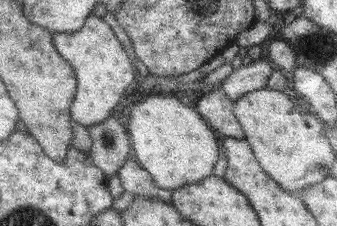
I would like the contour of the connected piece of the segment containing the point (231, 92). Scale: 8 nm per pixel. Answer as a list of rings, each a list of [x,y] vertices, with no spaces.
[[[254,60],[248,66],[234,69],[218,86],[231,101],[236,102],[251,91],[264,89],[274,68],[269,60]]]

